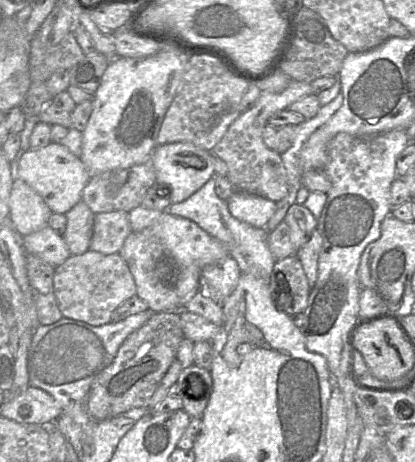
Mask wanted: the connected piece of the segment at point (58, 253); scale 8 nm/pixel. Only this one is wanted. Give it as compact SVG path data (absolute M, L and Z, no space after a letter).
M49 226L23 236L23 246L27 254L33 254L54 267L71 255L62 235Z

